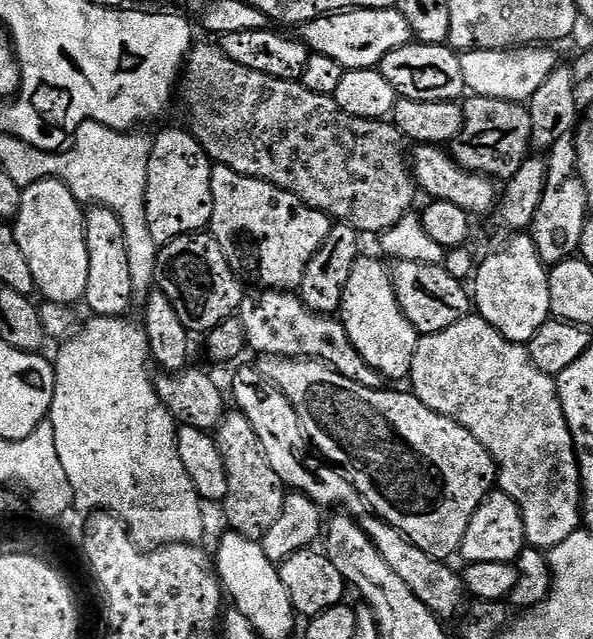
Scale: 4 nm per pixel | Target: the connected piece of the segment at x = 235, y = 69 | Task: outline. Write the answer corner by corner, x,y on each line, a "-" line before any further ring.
196,43
187,53
187,62
181,69
177,85
177,100
178,103
179,100
183,103
183,112
187,115
187,121
185,121
187,131
197,138
197,142
207,151
207,156
212,162
229,166
233,170
237,170
237,174
252,176
278,188
284,188
286,192
292,192
297,198
301,198
301,202
313,206
313,210
321,210
325,215
330,216
332,221
351,224
360,234
388,232
393,226
397,226
397,222
401,222
401,218
408,216
414,209
411,207
415,204
415,192
417,193
415,174
411,171
408,153
406,151
403,153
404,137
400,136
394,123
387,120
353,118
349,114
345,114
345,110
341,110
341,106
337,106
334,98
313,94
313,90
309,90
298,80
282,80
273,78
269,74
257,74
257,70
249,70
246,66
233,62
233,58
229,58
223,53
222,47
218,43

